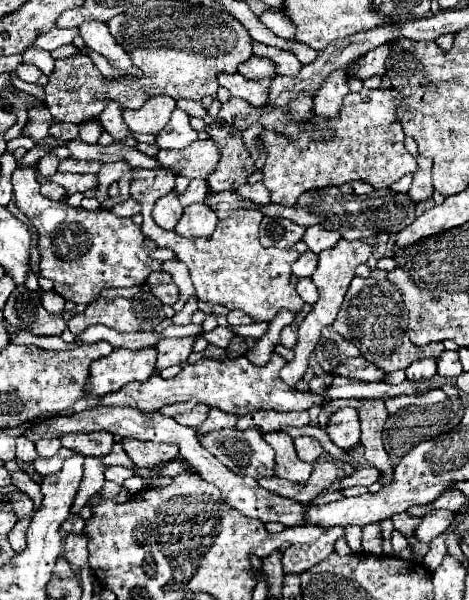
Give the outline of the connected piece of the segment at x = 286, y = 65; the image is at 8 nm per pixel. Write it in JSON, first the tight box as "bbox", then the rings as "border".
{"bbox":[254,42,302,78],"border":[[[254,42],[254,54],[256,56],[264,56],[264,58],[270,58],[274,64],[276,64],[276,72],[278,74],[284,74],[284,76],[290,76],[290,78],[296,78],[300,74],[300,68],[302,64],[298,62],[298,58],[286,50],[280,50],[280,48],[274,48],[274,46],[266,46],[266,44],[258,44]]]}

